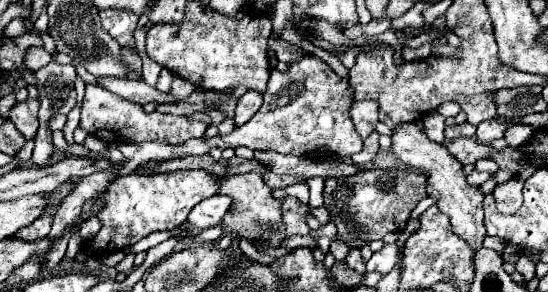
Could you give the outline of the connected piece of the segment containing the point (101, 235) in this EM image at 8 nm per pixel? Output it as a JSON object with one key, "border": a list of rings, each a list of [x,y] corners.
{"border":[[[173,171],[173,173],[159,173],[159,175],[125,175],[125,177],[117,177],[109,191],[99,195],[99,199],[105,201],[105,207],[99,213],[99,221],[101,221],[101,231],[87,241],[87,255],[95,257],[95,259],[103,259],[113,251],[125,249],[133,243],[137,243],[139,239],[147,237],[153,231],[173,231],[177,227],[181,227],[187,221],[187,213],[191,213],[191,209],[207,199],[219,193],[219,181],[223,179],[223,175],[215,175],[209,171]]]}

